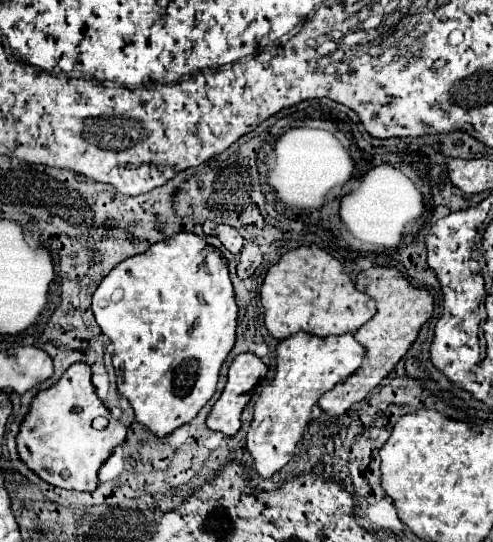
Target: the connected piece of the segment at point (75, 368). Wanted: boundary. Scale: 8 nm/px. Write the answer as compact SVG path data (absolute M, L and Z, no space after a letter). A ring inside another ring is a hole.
M75 363L53 387L39 391L31 401L31 409L25 415L17 435L17 453L19 459L49 485L73 491L95 491L99 483L99 467L111 451L125 441L125 437L125 425L111 419L109 409L95 395L91 367L85 363ZM95 417L107 417L109 425L103 431L93 429L91 423Z

